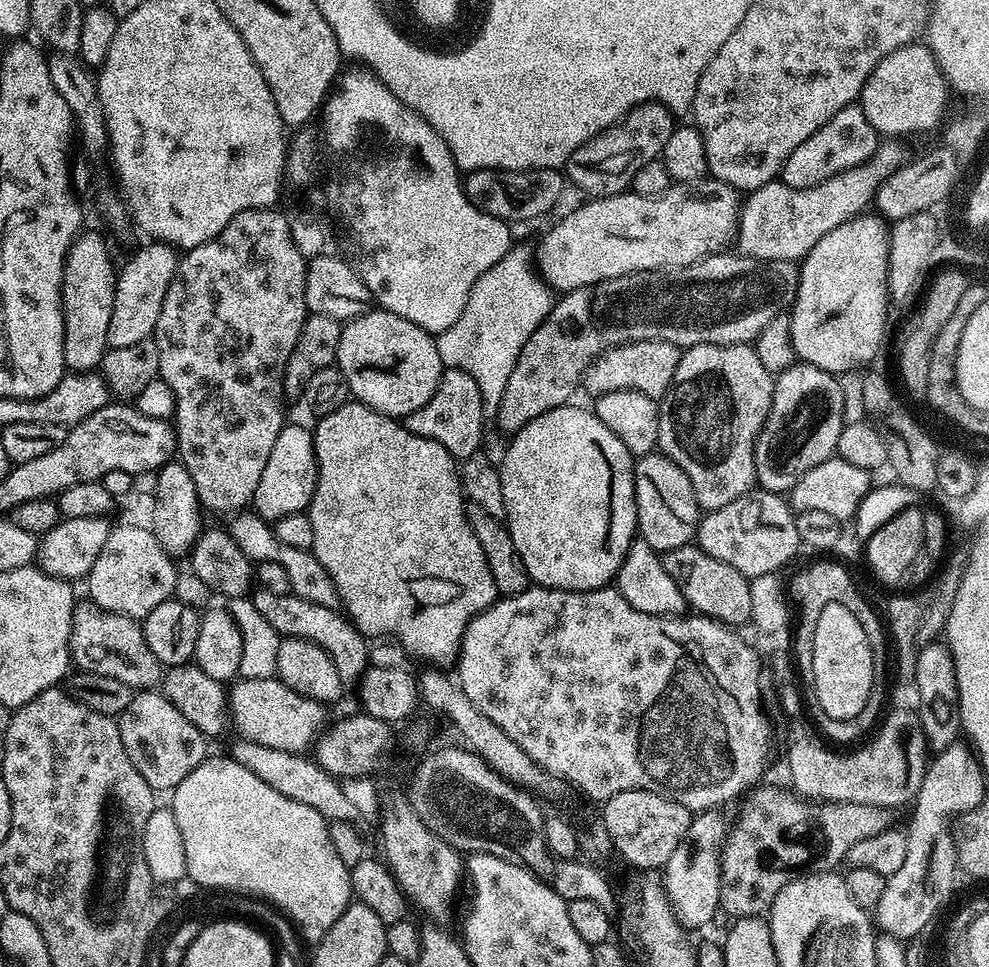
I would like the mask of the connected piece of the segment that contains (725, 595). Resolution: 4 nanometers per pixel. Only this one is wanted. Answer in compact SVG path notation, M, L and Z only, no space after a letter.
M693 542L683 544L674 550L663 553L664 569L674 582L678 582L678 590L682 590L685 605L693 613L718 620L725 626L748 624L752 619L752 586L749 577L742 575L734 566L726 566L726 562L718 562Z

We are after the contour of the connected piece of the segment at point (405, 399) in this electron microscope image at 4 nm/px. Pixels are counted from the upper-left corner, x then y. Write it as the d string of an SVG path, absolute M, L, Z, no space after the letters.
M369 310L341 327L336 364L359 403L393 418L407 418L418 406L426 406L445 370L433 333L383 310Z

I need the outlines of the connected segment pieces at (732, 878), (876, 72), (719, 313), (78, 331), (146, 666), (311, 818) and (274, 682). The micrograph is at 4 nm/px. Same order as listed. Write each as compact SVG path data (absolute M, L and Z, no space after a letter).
M756 786L751 789L743 797L742 803L744 805L740 808L740 813L736 816L736 821L731 821L730 827L727 829L725 838L722 843L722 847L720 849L720 906L721 909L726 913L729 912L729 917L732 918L739 918L741 916L764 916L765 913L769 911L772 907L772 903L774 902L774 898L778 894L778 890L782 890L782 886L786 886L789 884L791 880L795 880L797 876L806 876L809 872L831 872L833 870L839 869L841 866L840 863L843 865L845 863L848 851L850 850L850 846L854 846L854 842L862 842L862 838L874 838L874 834L882 834L888 828L893 827L894 820L892 820L892 816L894 816L893 809L890 808L883 808L882 806L870 806L869 804L859 804L858 802L846 802L845 800L822 800L819 802L813 802L808 798L801 798L795 791L789 790L787 787L784 788L764 788L765 786Z
M909 42L898 50L886 54L878 66L870 74L858 97L860 109L866 114L870 126L874 126L877 134L884 138L905 138L911 132L928 132L936 123L945 119L944 103L950 97L948 82L940 72L934 54L923 43Z
M743 254L728 255L708 256L704 260L695 260L694 263L686 265L685 268L670 268L654 272L631 272L625 276L603 280L597 284L584 284L581 288L576 288L572 292L563 293L553 303L547 318L534 330L534 334L530 335L529 341L526 342L522 352L518 355L517 365L514 366L514 372L510 374L506 390L502 393L501 404L497 406L494 415L497 426L502 431L508 432L507 434L514 434L534 418L538 418L555 408L565 407L571 401L568 399L575 394L576 387L578 389L581 387L584 373L588 371L589 364L593 364L606 350L617 348L623 344L633 344L639 340L665 340L678 345L681 350L687 350L693 348L695 344L748 344L755 341L761 330L766 326L770 326L770 322L775 316L787 313L791 309L792 303L796 300L796 288L800 285L800 268L791 260L759 260L753 256Z
M81 231L68 248L60 287L60 305L64 315L64 366L68 372L99 369L108 351L110 314L114 314L117 265L112 265L108 244L96 232Z
M87 598L81 600L81 604L79 601L72 609L72 629L68 643L71 663L82 672L102 674L106 678L118 678L118 682L126 682L126 686L130 686L133 690L155 689L162 680L162 666L158 658L154 658L150 646L146 646L141 621L131 620L129 616L122 614L114 614L110 610L102 610L102 606L98 606L93 600Z
M209 755L190 774L186 774L186 778L182 778L182 782L171 793L171 796L170 807L174 818L178 818L178 830L182 830L182 846L186 846L187 875L194 882L200 884L201 889L233 888L236 892L248 892L244 894L263 898L268 904L279 909L295 925L299 935L304 940L305 938L308 939L309 945L312 946L320 943L322 937L330 930L330 926L334 926L334 922L338 922L338 918L342 918L342 914L348 909L348 905L353 903L352 874L342 862L342 858L338 858L338 854L334 854L334 846L330 846L329 821L325 820L322 814L318 814L318 810L310 810L310 806L302 806L302 802L294 802L290 798L278 794L278 790L266 786L266 782L262 782L262 778L250 774L250 770L246 770L246 766L234 762L227 755Z
M248 678L237 679L231 685L226 696L226 708L230 713L230 724L237 728L239 735L250 742L258 742L258 746L271 746L274 750L303 753L304 747L311 745L325 727L325 705L318 700L311 700L286 686L279 678Z

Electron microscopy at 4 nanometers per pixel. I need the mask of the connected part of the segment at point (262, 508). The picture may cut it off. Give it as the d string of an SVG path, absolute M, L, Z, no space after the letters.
M285 423L284 429L270 450L270 459L266 461L266 470L258 478L258 490L254 490L251 507L263 520L275 522L286 518L286 514L298 514L312 503L316 489L316 442L311 427Z

